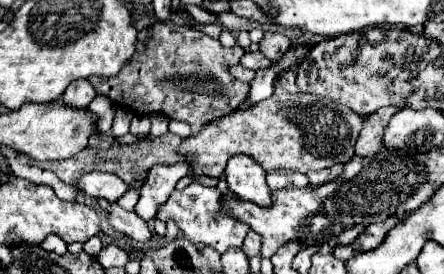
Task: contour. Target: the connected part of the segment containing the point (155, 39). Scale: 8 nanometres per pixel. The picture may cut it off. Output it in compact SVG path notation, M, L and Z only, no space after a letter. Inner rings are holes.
M164 21L152 25L146 53L136 53L120 77L94 75L90 77L90 83L98 95L110 97L118 107L126 105L142 115L172 115L172 119L186 121L196 133L206 123L248 105L248 83L242 83L228 73L228 67L240 63L242 55L244 49L238 45L228 49L218 39L212 39L194 27L180 27L172 21Z

